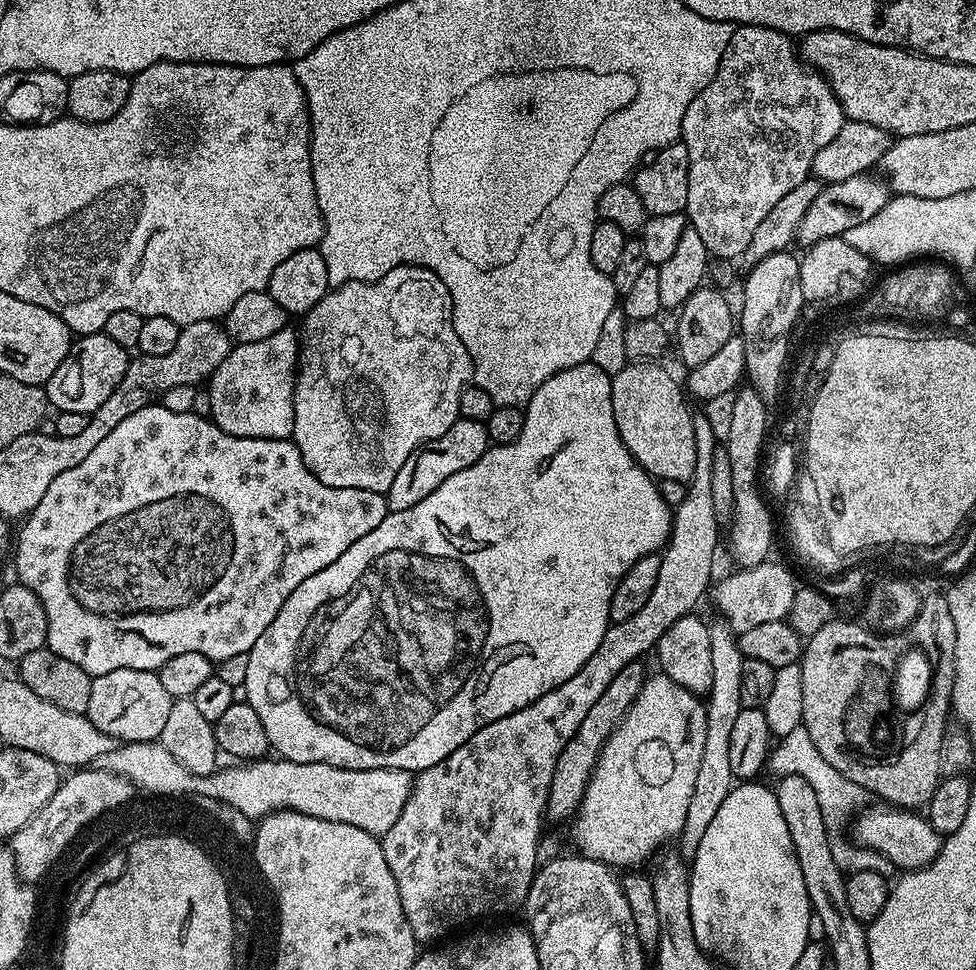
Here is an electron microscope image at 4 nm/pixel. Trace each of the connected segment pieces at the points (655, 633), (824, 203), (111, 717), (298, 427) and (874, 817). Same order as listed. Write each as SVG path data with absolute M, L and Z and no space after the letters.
M702 414L693 415L692 425L694 426L694 450L696 451L694 474L691 480L687 481L684 499L680 505L674 508L672 513L672 533L668 535L668 542L662 549L660 565L658 566L658 582L654 582L654 590L650 593L646 606L642 606L642 610L638 610L638 614L630 614L630 618L609 623L602 642L598 642L598 650L594 650L594 654L590 654L590 658L584 663L582 670L578 670L578 674L574 674L566 682L562 682L562 686L542 694L542 698L530 702L530 706L522 706L522 710L514 710L514 714L506 714L506 718L498 718L494 722L482 726L465 744L458 746L458 750L454 750L454 754L450 754L442 762L430 766L425 772L419 773L415 777L412 793L406 806L402 806L402 814L398 814L398 822L394 822L394 826L390 826L390 830L380 840L382 854L386 854L386 864L390 866L390 870L394 874L394 882L398 882L398 898L402 898L402 910L406 914L406 922L410 922L410 930L421 945L431 945L428 944L431 940L440 940L443 936L450 935L455 928L470 923L471 920L480 920L483 916L500 916L503 912L514 911L515 908L517 911L528 899L532 879L535 878L538 871L535 862L536 848L539 846L542 833L546 828L544 824L546 825L548 810L548 791L554 778L554 768L558 766L558 756L562 754L566 742L570 742L570 738L574 738L578 726L582 726L582 718L586 718L590 706L594 706L594 702L598 702L598 697L606 691L606 686L610 686L610 682L614 682L614 678L618 678L619 672L625 666L637 663L641 658L644 658L640 656L646 655L647 652L649 655L655 649L656 643L662 638L662 634L666 634L666 630L670 630L670 626L674 626L674 622L678 622L678 618L693 615L697 611L696 603L703 598L708 583L710 583L709 588L713 583L712 563L716 560L716 543L719 540L721 543L722 540L722 521L714 514L714 501L712 491L710 491L710 470L714 466L714 454L718 447L718 441L714 430L710 427L710 422L706 422L706 418Z
M865 174L846 178L842 182L824 184L818 198L814 198L814 202L810 204L810 210L806 210L802 222L798 222L795 243L811 246L826 238L843 236L846 230L851 230L861 222L874 218L874 214L878 214L878 210L882 210L890 199L889 185L879 175L877 176L876 174Z
M129 668L110 670L110 674L92 677L90 706L86 715L90 723L98 726L98 730L112 737L113 741L147 744L159 741L172 701L172 696L166 694L156 672Z
M403 264L387 272L380 280L355 280L333 287L309 312L303 313L302 320L304 329L298 332L300 354L296 365L294 430L291 434L297 450L302 454L302 462L318 478L318 482L331 488L353 488L387 494L390 482L394 482L406 458L410 458L410 454L414 454L428 441L442 438L442 434L446 434L446 430L450 430L450 426L461 419L458 398L462 398L462 390L467 388L472 379L472 359L452 325L452 310L446 286L442 278L438 278L438 274L429 268Z
M894 806L879 807L865 807L855 817L856 836L865 849L885 856L896 870L927 868L930 862L934 862L934 858L938 858L944 837L938 830L934 830L934 826L930 826L927 818L912 810L899 810Z

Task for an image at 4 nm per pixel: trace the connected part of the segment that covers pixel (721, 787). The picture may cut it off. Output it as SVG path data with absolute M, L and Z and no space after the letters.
M713 623L710 627L710 659L714 666L714 682L706 694L706 743L702 746L702 762L698 764L698 779L694 781L694 794L690 794L690 806L686 810L686 822L678 837L678 848L685 857L695 857L698 846L702 842L702 834L706 834L706 826L714 822L714 814L722 807L722 802L732 792L734 777L730 770L730 734L734 731L734 721L745 708L742 702L742 666L746 657L740 652L737 633L727 623Z

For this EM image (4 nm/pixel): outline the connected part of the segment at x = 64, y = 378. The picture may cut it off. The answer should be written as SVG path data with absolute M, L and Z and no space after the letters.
M103 332L73 339L71 350L48 379L46 391L49 405L56 412L96 412L98 406L114 394L118 382L122 382L129 359L129 349L118 346L114 338L105 336Z

